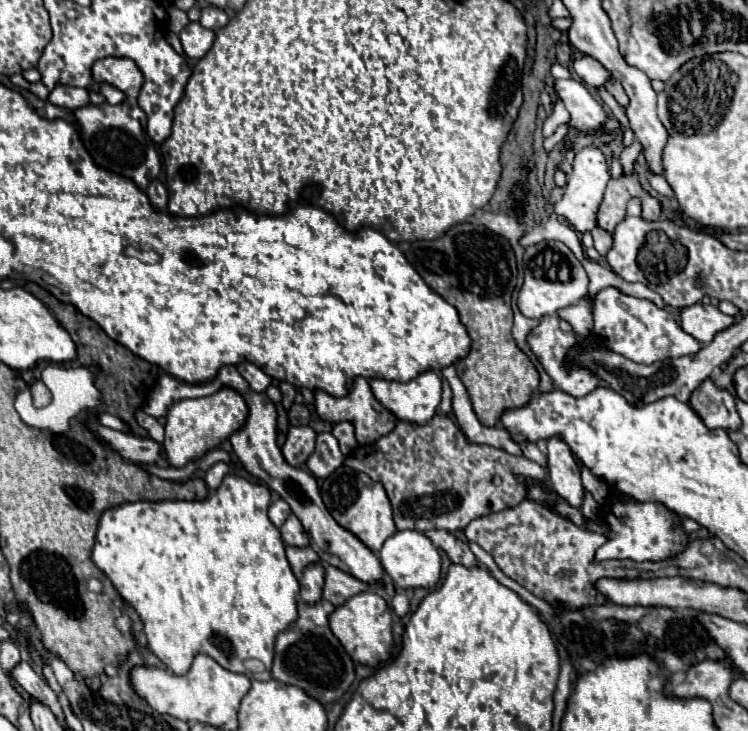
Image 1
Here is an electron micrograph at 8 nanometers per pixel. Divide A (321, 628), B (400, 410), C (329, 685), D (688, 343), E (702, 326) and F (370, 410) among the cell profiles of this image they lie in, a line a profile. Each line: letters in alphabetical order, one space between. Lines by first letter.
A C
B
D
E
F

